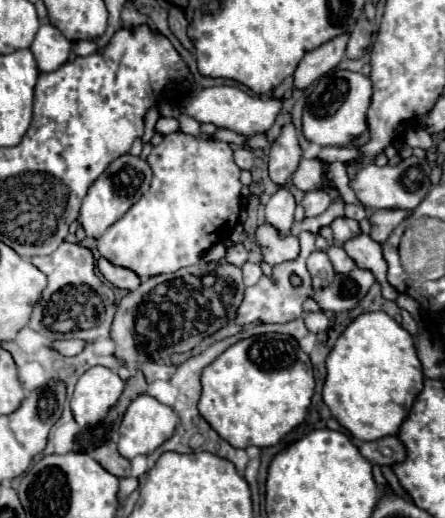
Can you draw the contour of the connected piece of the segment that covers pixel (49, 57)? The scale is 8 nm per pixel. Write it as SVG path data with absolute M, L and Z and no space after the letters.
M44 21L30 51L38 61L38 69L44 73L52 73L66 63L72 51L72 43L58 29L54 29L54 25Z

